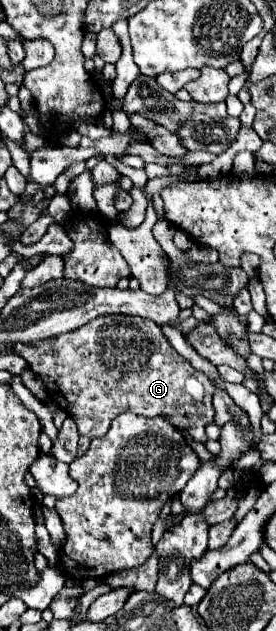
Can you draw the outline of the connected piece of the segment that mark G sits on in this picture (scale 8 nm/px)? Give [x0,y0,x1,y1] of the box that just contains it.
[17,315,215,441]

